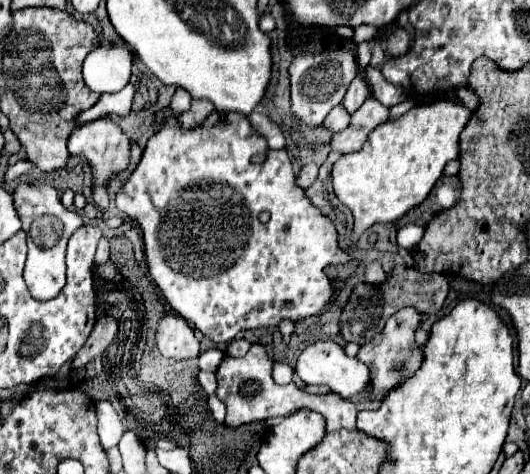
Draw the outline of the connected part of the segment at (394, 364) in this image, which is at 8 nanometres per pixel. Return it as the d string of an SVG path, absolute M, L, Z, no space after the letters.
M404 307L400 311L396 311L384 325L382 333L378 337L374 337L370 343L362 345L358 351L358 359L362 363L366 363L370 367L370 375L372 375L372 397L384 397L392 387L396 387L398 383L402 383L408 375L412 375L412 371L418 369L420 365L420 355L416 355L412 351L414 345L414 331L420 323L420 313L412 307Z

